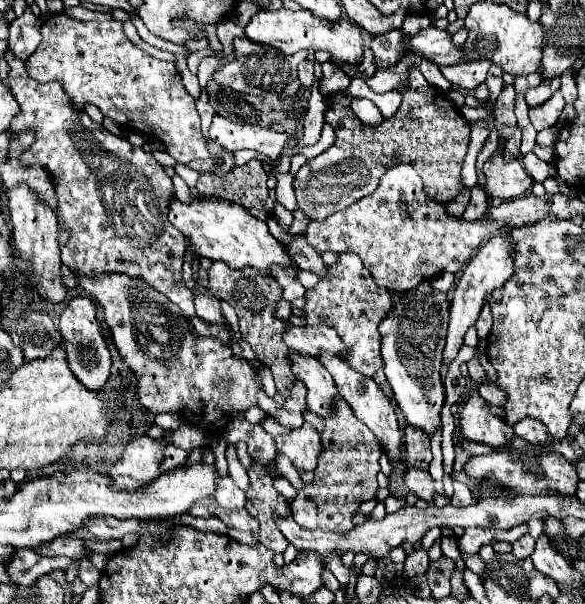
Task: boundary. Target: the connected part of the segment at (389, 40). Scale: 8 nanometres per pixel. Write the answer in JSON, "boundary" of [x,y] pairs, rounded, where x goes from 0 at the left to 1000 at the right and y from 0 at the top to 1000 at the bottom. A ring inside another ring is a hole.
{"boundary":[[[668,50],[665,56],[638,60],[634,83],[641,89],[644,113],[675,113],[679,103],[696,89],[696,79],[689,76],[692,56],[685,50]]]}

